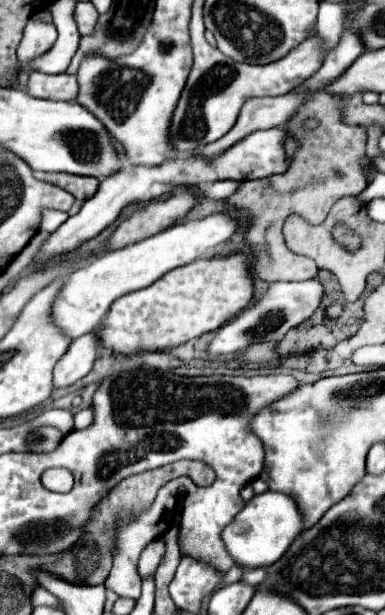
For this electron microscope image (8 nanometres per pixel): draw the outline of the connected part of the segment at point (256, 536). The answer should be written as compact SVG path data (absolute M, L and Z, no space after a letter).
M266 491L262 495L254 495L246 503L246 507L224 529L222 539L228 553L234 557L238 565L246 569L256 569L276 563L302 531L304 531L304 521L296 501L286 493Z

